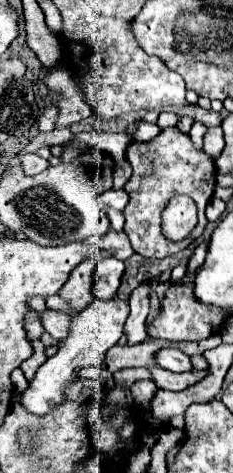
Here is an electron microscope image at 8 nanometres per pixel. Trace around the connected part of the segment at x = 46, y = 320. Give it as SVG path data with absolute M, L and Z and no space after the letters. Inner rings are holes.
M44 309L42 313L38 313L42 327L58 341L66 339L68 335L68 323L70 323L70 315L62 313L62 311L54 311L54 309Z

